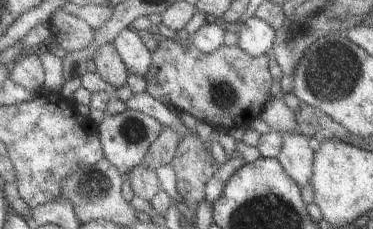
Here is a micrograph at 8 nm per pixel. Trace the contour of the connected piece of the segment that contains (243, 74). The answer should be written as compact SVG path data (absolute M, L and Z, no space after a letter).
M159 38L158 47L151 52L152 61L144 75L147 80L146 93L156 98L164 105L174 107L178 113L186 112L198 120L207 122L214 128L230 130L233 127L248 127L259 117L260 112L271 97L271 73L269 72L269 55L252 57L242 51L238 44L222 45L212 53L198 51L192 43L178 40Z

